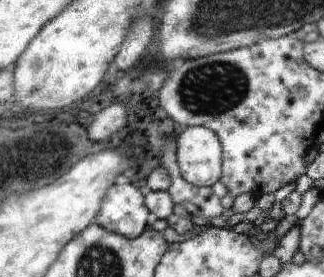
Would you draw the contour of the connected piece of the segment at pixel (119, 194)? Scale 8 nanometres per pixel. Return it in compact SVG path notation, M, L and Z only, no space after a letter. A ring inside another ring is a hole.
M123 184L111 188L97 222L113 232L137 240L149 230L149 212L151 208L145 194L133 184Z

